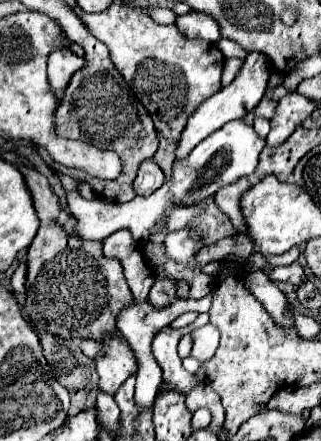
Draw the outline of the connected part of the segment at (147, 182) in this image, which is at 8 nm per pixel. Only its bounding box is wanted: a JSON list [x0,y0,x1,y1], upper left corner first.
[134,158,164,194]

